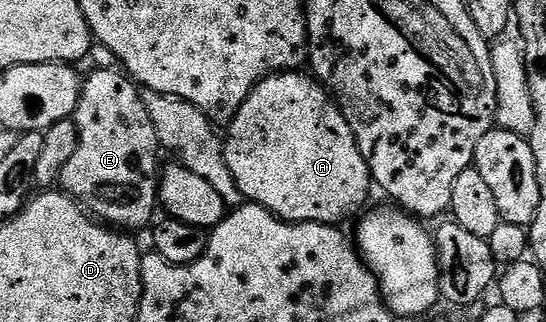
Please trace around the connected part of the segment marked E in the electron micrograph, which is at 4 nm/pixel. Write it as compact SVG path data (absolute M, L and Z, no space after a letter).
M97 69L92 73L94 75L86 78L81 85L75 116L78 145L75 157L63 165L59 187L64 194L73 196L94 219L114 229L137 233L140 227L148 228L154 222L153 214L159 211L159 144L155 125L151 125L151 117L147 117L138 84L128 75L117 69Z

